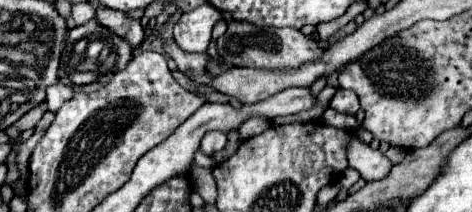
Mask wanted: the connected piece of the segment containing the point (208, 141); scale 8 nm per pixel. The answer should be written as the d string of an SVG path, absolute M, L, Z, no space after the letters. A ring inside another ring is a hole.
M210 131L210 133L204 135L200 149L202 149L204 155L210 157L210 155L222 151L222 149L226 147L226 143L228 143L228 137L226 137L224 133L220 133L220 131Z

